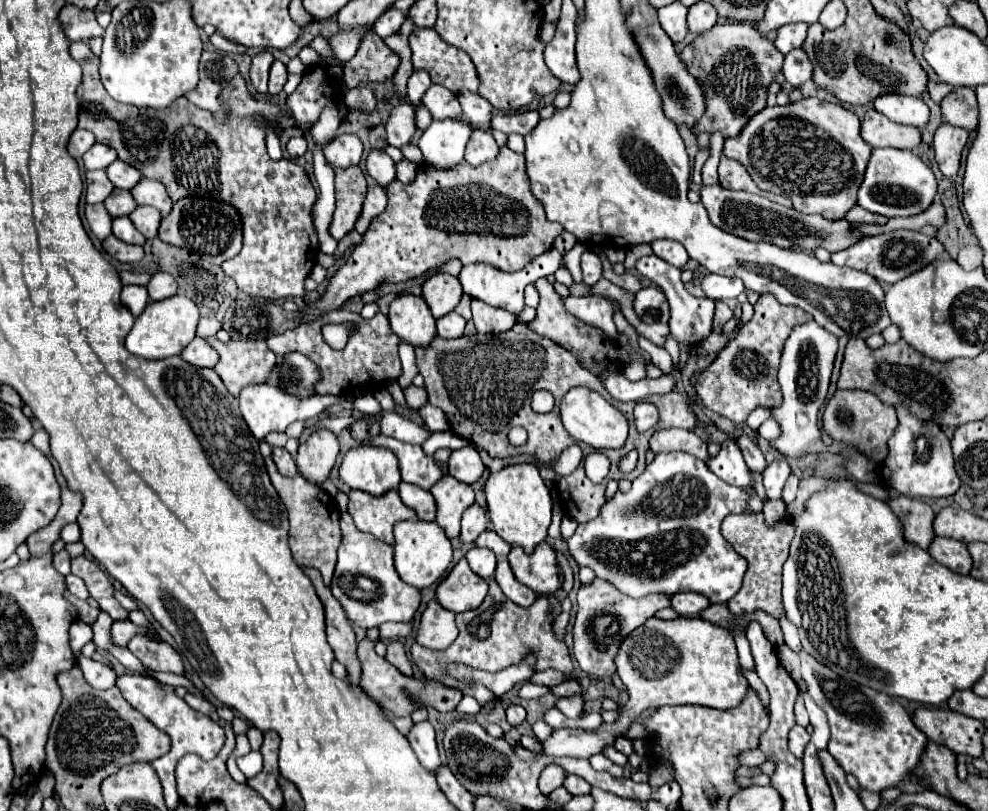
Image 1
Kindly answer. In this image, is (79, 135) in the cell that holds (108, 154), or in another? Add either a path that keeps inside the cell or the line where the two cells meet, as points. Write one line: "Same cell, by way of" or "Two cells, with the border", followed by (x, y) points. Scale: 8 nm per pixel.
Two cells, with the border (83, 158), (83, 156), (97, 142)

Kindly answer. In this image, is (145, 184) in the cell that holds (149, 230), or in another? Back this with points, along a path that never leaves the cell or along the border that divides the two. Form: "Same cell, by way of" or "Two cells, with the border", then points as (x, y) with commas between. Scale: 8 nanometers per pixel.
Two cells, with the border (137, 206), (155, 207), (156, 209), (158, 209), (158, 211), (160, 211), (160, 213), (163, 216)

